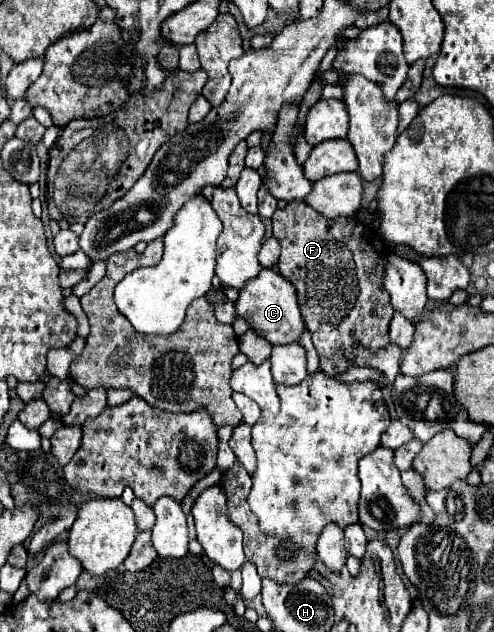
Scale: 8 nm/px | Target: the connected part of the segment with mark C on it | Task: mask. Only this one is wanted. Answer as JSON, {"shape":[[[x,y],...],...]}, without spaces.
{"shape":[[[261,268],[259,274],[245,284],[245,288],[239,292],[239,298],[235,300],[235,310],[237,316],[247,320],[251,330],[255,330],[261,338],[265,338],[271,344],[291,344],[299,340],[301,332],[305,330],[297,306],[295,288],[287,278],[283,278],[271,268]]]}

